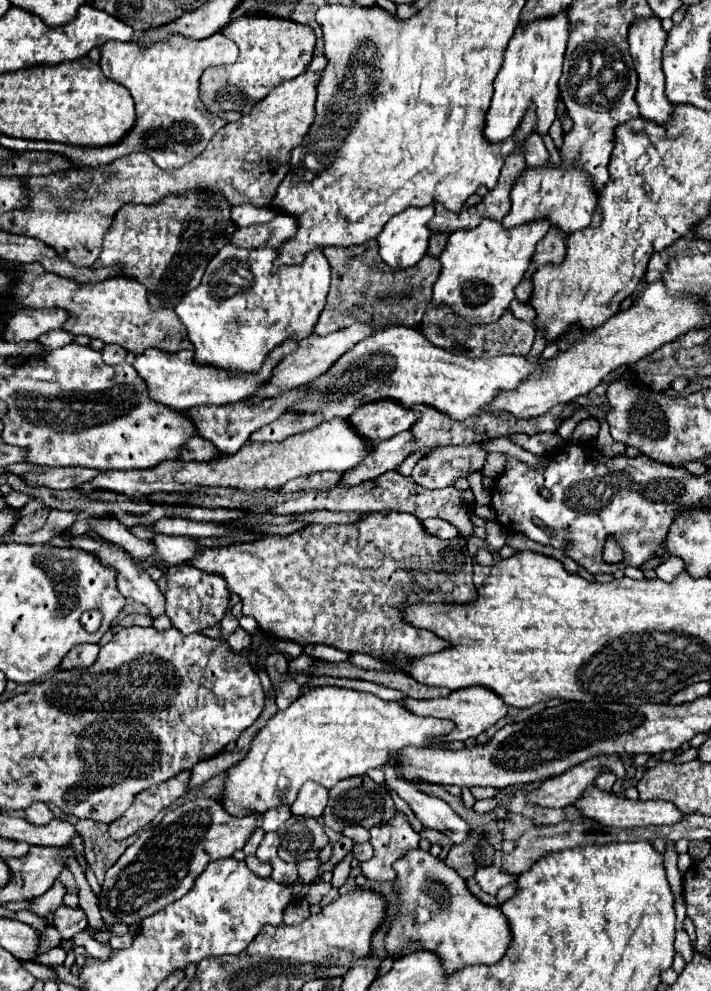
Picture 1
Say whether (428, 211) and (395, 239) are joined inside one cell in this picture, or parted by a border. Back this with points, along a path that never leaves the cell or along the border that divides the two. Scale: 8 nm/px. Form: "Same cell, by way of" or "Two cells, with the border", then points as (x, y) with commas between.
Same cell, by way of (409, 224)

